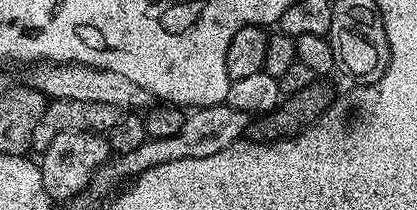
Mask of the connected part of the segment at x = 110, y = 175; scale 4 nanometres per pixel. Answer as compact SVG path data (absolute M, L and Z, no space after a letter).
M225 103L203 109L190 109L186 113L184 127L180 127L178 134L168 139L147 139L140 147L136 147L136 151L119 156L103 165L94 174L89 192L91 194L106 193L117 181L122 181L125 177L133 179L160 163L172 163L176 159L208 159L208 155L216 155L216 151L224 151L228 146L243 140L245 133L242 132L249 127L250 121L252 121L251 114L236 111L236 107Z

